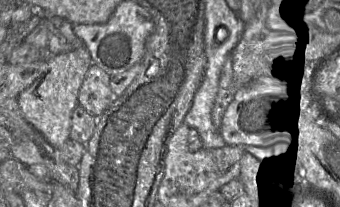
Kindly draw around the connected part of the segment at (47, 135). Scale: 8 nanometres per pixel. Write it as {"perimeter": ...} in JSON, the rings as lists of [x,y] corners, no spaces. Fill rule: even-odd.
{"perimeter":[[[85,45],[58,55],[45,54],[44,60],[42,74],[17,98],[24,118],[42,134],[48,143],[58,149],[70,139],[72,114],[79,105],[79,91],[93,61]]]}

